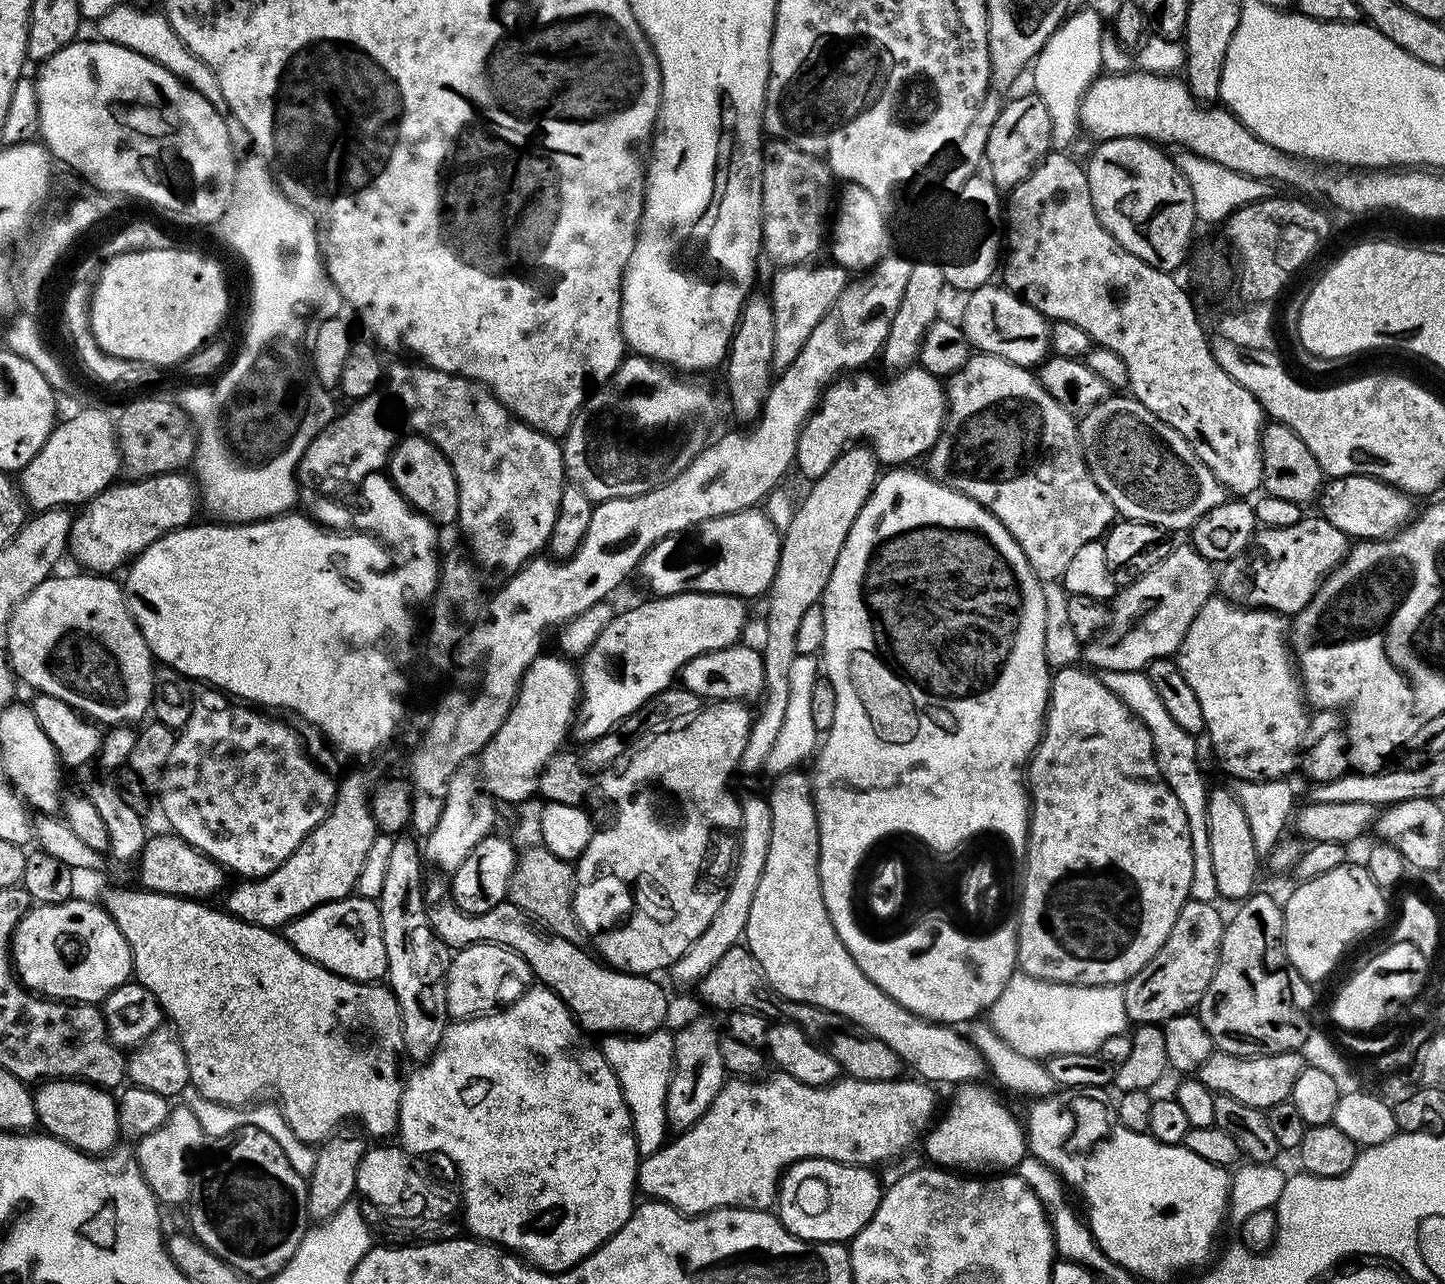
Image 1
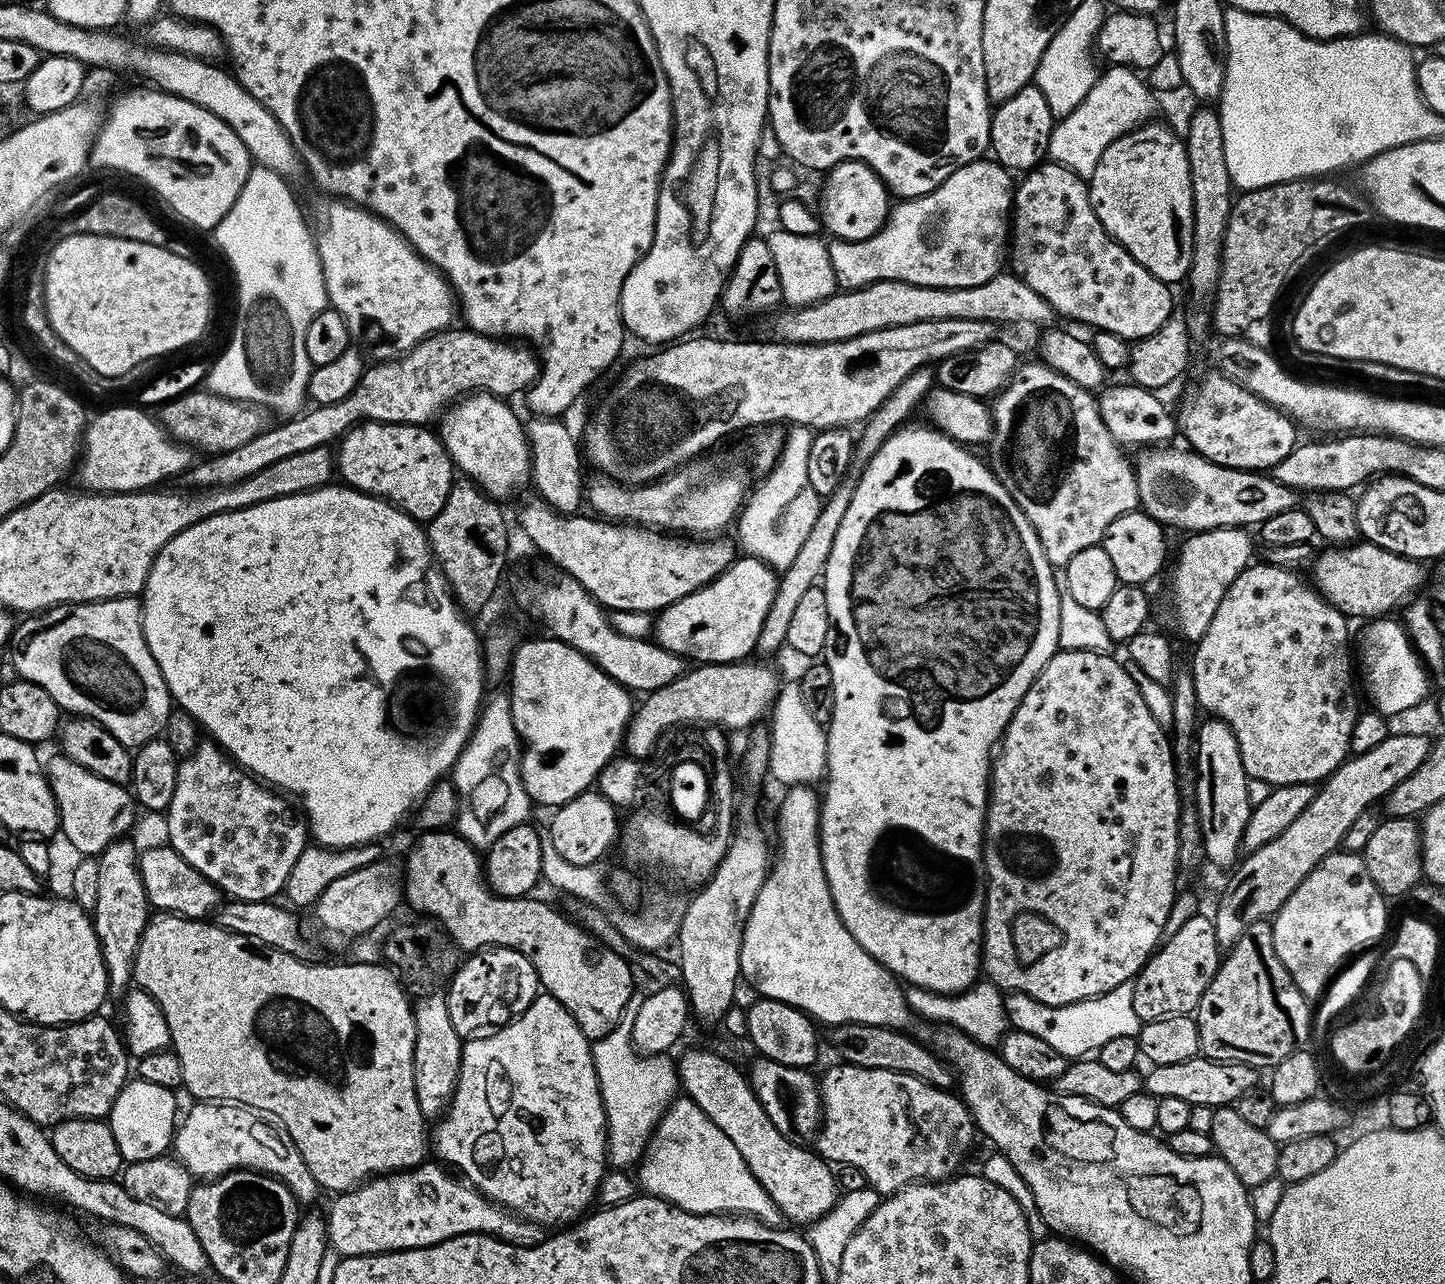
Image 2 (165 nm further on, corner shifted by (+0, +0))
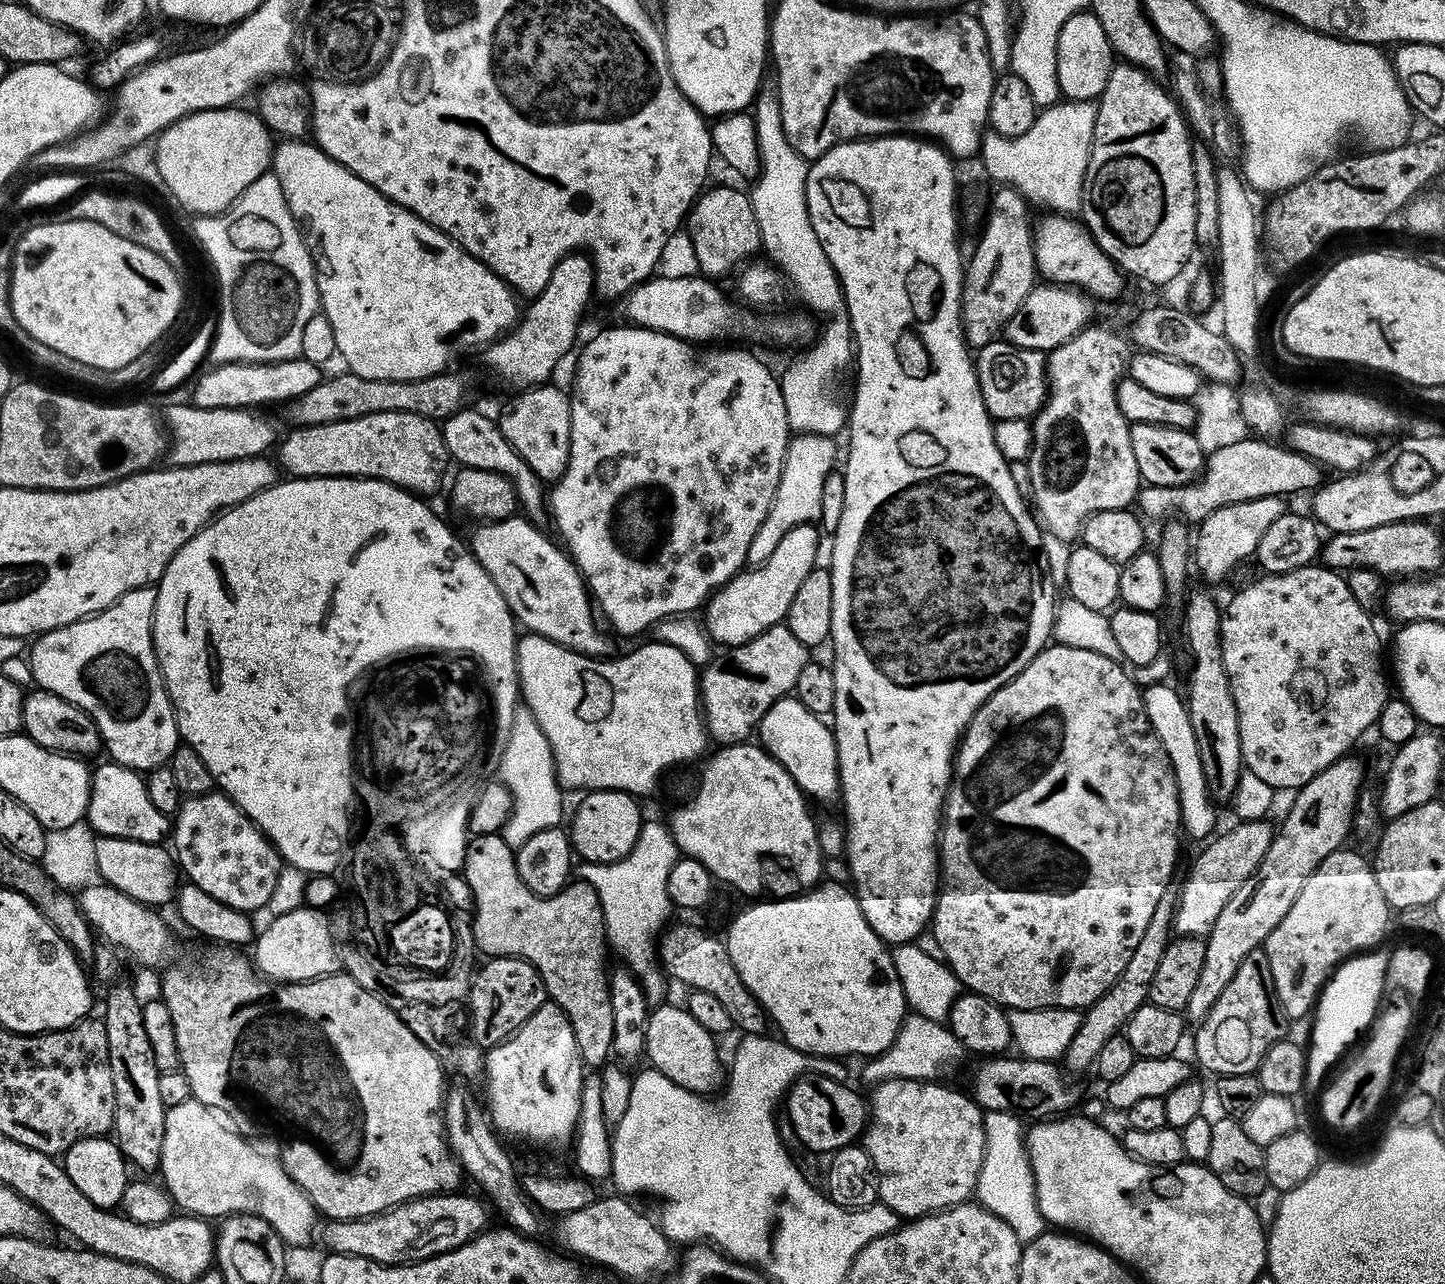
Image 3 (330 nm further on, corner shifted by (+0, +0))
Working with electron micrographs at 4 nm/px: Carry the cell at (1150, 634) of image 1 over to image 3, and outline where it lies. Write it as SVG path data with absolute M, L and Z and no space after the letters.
M1279 496L1258 498L1250 502L1238 502L1230 506L1222 506L1222 510L1214 510L1205 520L1199 521L1194 532L1194 568L1200 571L1210 583L1216 584L1224 580L1243 560L1251 561L1256 554L1258 542L1262 542L1262 534L1286 510L1286 504Z

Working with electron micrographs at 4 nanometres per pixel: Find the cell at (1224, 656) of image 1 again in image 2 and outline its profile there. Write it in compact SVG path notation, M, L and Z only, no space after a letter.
M1267 562L1249 563L1248 567L1243 568L1238 574L1238 578L1234 578L1234 582L1230 586L1230 590L1226 590L1226 594L1222 598L1222 602L1218 602L1218 610L1214 610L1214 618L1210 618L1210 626L1206 626L1206 634L1202 634L1202 638L1195 641L1194 647L1196 648L1192 652L1192 665L1190 665L1190 671L1194 678L1194 691L1198 694L1198 702L1200 703L1201 709L1209 717L1226 722L1226 726L1230 726L1230 730L1234 734L1234 738L1238 742L1238 750L1242 754L1242 766L1246 770L1246 774L1253 780L1261 780L1267 784L1271 784L1277 788L1282 786L1290 786L1291 784L1316 784L1317 782L1323 782L1332 775L1333 770L1340 767L1350 755L1350 734L1354 730L1354 722L1358 715L1358 707L1356 708L1356 688L1352 685L1352 672L1354 676L1354 652L1348 649L1348 624L1349 621L1346 619L1343 612L1340 612L1335 606L1330 603L1329 600L1325 600L1319 592L1316 591L1315 587L1309 586L1306 583L1304 585L1303 575L1297 574L1293 569L1290 568L1279 568L1273 564Z

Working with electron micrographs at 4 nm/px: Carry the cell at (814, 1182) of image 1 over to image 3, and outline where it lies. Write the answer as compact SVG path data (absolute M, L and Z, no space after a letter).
M661 1003L648 1013L648 1021L644 1027L647 1063L690 1092L715 1093L716 1083L720 1080L720 1084L722 1080L720 1056L716 1053L715 1038L708 1033L707 1026L694 1013L687 1012L676 1004L668 1003Z

